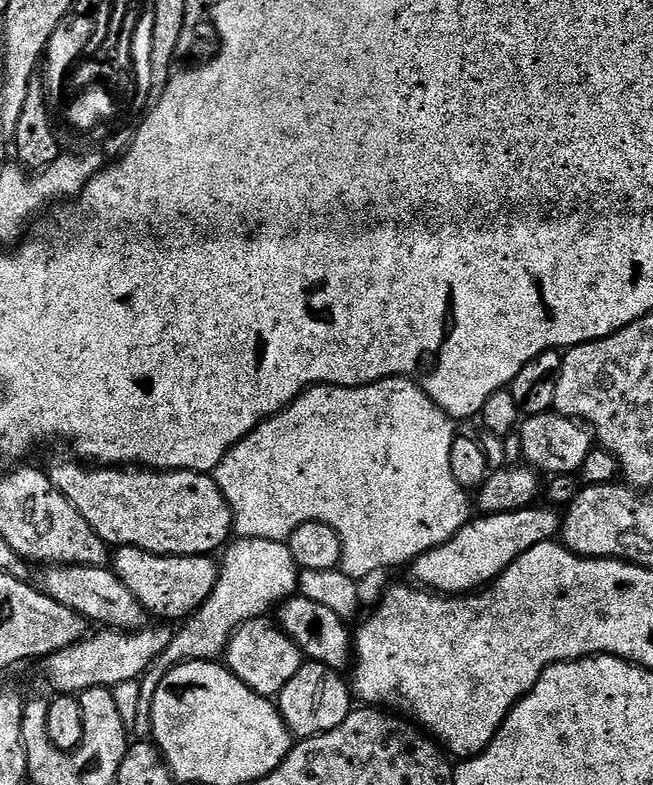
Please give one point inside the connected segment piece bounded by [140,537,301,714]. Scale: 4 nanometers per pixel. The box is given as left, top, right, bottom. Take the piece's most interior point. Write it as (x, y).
(255, 575)

